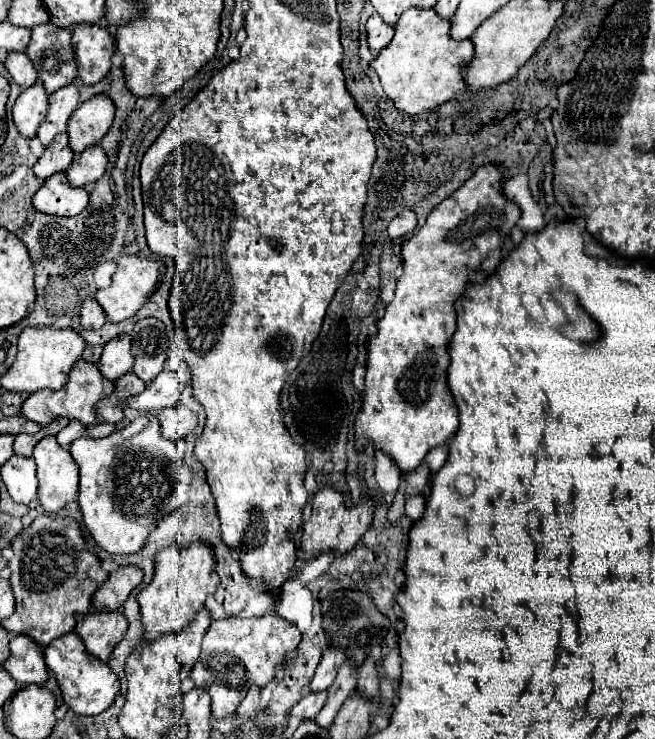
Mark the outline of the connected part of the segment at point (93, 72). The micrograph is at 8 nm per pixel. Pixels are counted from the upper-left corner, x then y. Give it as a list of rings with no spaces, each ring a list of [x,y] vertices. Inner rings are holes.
[[[77,25],[73,29],[73,45],[81,81],[85,85],[99,83],[111,69],[115,35],[107,27]]]

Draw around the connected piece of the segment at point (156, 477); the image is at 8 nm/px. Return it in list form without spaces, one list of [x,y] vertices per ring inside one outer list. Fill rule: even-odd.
[[[139,415],[125,429],[113,431],[103,439],[91,439],[91,437],[75,439],[69,451],[75,463],[79,465],[81,481],[79,481],[77,503],[81,507],[85,527],[89,529],[97,545],[113,555],[137,553],[143,547],[147,535],[155,529],[157,521],[187,501],[187,493],[173,491],[175,481],[169,473],[169,467],[173,461],[179,461],[179,455],[175,443],[161,437],[159,421],[155,415]]]

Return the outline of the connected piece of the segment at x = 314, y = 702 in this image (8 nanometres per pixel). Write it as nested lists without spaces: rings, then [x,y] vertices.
[[[309,691],[293,709],[291,709],[291,717],[299,717],[299,719],[315,719],[315,715],[319,713],[321,705],[325,705],[325,693],[313,693]]]

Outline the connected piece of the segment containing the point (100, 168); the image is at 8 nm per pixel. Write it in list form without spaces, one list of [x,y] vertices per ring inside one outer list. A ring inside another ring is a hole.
[[[93,145],[73,159],[71,167],[67,169],[67,179],[73,187],[87,187],[89,183],[101,179],[105,169],[107,169],[107,155],[99,145]]]

